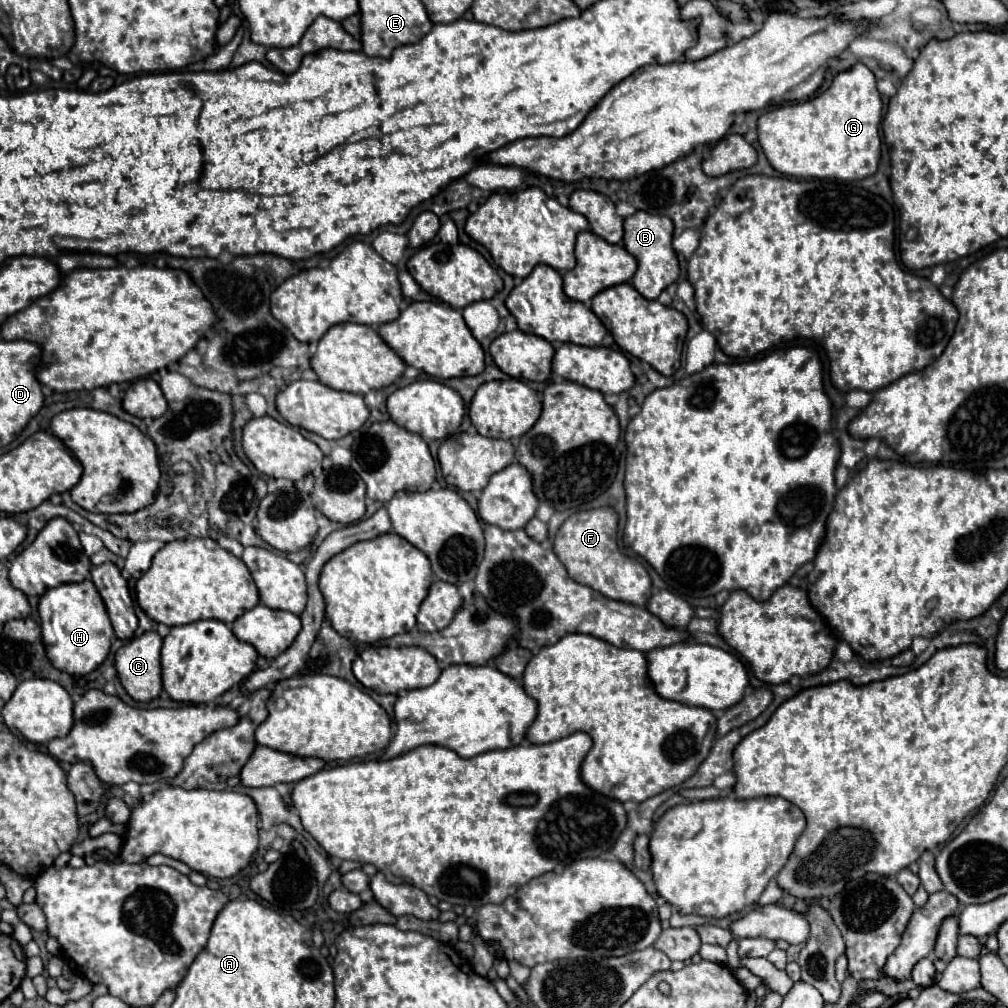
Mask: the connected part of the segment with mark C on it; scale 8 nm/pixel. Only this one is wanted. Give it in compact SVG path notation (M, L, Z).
M145 631L115 653L117 677L135 701L151 701L161 693L161 643L157 631Z

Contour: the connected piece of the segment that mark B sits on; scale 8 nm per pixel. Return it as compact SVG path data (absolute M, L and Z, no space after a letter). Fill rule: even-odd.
M637 211L635 215L625 219L623 247L637 261L637 271L631 279L631 285L645 299L657 299L663 289L667 289L671 283L677 281L679 261L677 261L677 253L671 247L671 239L673 239L673 221L665 215L653 215L647 211Z

